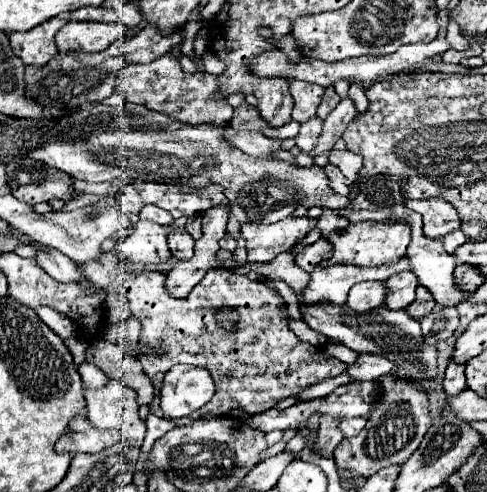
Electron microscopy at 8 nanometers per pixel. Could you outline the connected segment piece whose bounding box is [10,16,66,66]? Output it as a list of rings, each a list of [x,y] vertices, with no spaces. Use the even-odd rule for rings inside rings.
[[[56,16],[44,24],[34,26],[28,32],[12,32],[10,34],[10,46],[14,54],[26,64],[26,66],[46,66],[54,54],[58,54],[54,44],[54,34],[66,24],[64,18]]]

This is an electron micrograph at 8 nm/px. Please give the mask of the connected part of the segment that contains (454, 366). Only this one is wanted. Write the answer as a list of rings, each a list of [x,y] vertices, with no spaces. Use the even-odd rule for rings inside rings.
[[[450,362],[446,368],[446,376],[444,376],[444,392],[448,396],[456,396],[458,392],[466,390],[466,378],[464,378],[464,364],[458,362]]]

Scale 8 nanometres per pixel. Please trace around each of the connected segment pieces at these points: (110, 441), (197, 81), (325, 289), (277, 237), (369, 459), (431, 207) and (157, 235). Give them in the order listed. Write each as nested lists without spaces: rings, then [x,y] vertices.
[[[80,414],[70,422],[64,436],[54,446],[54,450],[58,454],[62,454],[62,452],[68,452],[68,454],[80,454],[80,452],[98,454],[98,452],[106,450],[106,446],[110,448],[120,440],[120,430],[106,430],[106,432],[96,430],[90,424],[90,420]]]
[[[164,54],[150,64],[128,64],[120,72],[114,92],[120,94],[126,102],[144,104],[148,110],[168,114],[178,122],[188,122],[194,126],[196,124],[228,126],[234,108],[226,100],[214,100],[216,82],[218,78],[208,72],[186,74],[172,54]]]
[[[402,256],[402,262],[394,266],[380,266],[378,270],[358,270],[358,266],[330,266],[330,268],[316,266],[308,288],[304,290],[304,302],[316,304],[320,300],[328,300],[336,306],[342,306],[346,302],[348,290],[354,284],[364,280],[384,282],[386,278],[404,270],[410,270],[406,256]]]
[[[288,216],[276,224],[244,224],[242,236],[248,248],[248,262],[252,264],[266,264],[274,260],[280,252],[294,246],[298,238],[304,238],[316,220],[312,218],[294,218]]]
[[[386,376],[380,380],[380,388],[382,394],[366,428],[354,438],[344,438],[334,450],[334,460],[341,470],[348,468],[360,476],[370,476],[390,464],[406,462],[420,446],[424,434],[430,428],[428,398],[420,382],[408,382],[394,376]]]
[[[444,198],[406,200],[406,206],[414,212],[422,214],[424,236],[428,236],[428,238],[442,238],[454,230],[460,230],[458,212]]]
[[[140,220],[130,236],[118,244],[118,252],[130,262],[140,264],[164,264],[172,254],[166,244],[166,228],[148,220]]]

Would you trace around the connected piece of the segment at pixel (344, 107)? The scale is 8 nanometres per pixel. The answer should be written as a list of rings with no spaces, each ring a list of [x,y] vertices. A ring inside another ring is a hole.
[[[344,98],[340,100],[340,104],[328,114],[328,118],[324,120],[324,126],[322,126],[322,132],[320,132],[320,138],[314,146],[314,150],[310,152],[312,158],[320,156],[322,152],[328,152],[334,148],[334,142],[342,136],[342,132],[346,130],[346,126],[352,122],[356,112],[356,106],[352,104],[350,98]]]

